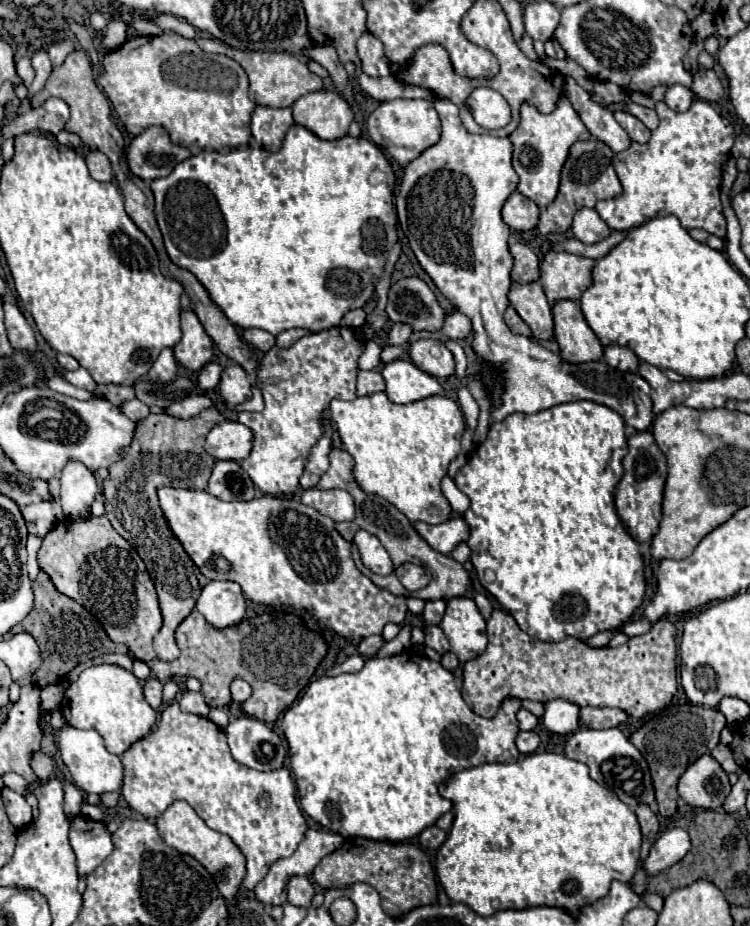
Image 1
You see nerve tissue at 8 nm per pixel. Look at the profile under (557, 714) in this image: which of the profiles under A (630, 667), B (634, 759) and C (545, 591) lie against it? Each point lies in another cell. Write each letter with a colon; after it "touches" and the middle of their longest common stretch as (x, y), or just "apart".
A: touches (564, 699)
B: touches (575, 731)
C: apart

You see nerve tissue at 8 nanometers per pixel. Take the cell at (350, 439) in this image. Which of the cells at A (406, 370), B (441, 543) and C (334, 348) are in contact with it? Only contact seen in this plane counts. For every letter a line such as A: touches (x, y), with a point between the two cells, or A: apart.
A: touches (410, 402)
B: touches (433, 524)
C: touches (339, 399)

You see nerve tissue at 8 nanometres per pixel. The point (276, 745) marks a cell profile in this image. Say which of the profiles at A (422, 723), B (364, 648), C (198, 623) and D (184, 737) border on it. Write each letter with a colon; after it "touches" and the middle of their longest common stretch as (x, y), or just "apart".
A: touches (286, 747)
B: apart
C: touches (258, 719)
D: touches (243, 764)

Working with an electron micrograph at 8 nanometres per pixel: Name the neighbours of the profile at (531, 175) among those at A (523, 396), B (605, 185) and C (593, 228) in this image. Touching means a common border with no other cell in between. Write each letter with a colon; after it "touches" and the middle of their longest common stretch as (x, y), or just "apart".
A: touches (511, 162)
B: touches (561, 171)
C: apart

